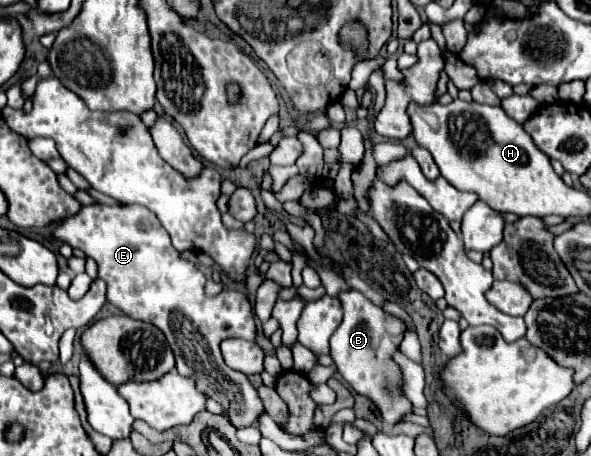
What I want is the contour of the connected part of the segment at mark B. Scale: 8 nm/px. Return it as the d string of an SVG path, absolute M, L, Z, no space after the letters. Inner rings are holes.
M358 291L340 293L338 299L344 307L344 319L330 339L330 355L334 357L334 365L358 395L368 397L376 405L388 425L396 425L404 415L412 413L412 405L410 399L406 399L406 395L402 393L402 373L388 351L398 349L404 339L406 327L402 319L376 307ZM382 341L386 341L386 357L382 357Z

